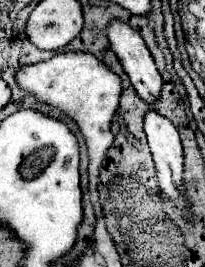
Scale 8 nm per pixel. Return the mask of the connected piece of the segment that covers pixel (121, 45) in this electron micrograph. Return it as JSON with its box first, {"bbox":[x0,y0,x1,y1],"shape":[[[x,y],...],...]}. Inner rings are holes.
{"bbox":[105,18,161,102],"shape":[[[119,18],[109,22],[105,34],[137,94],[151,102],[161,90],[161,74],[157,72],[141,34]]]}

